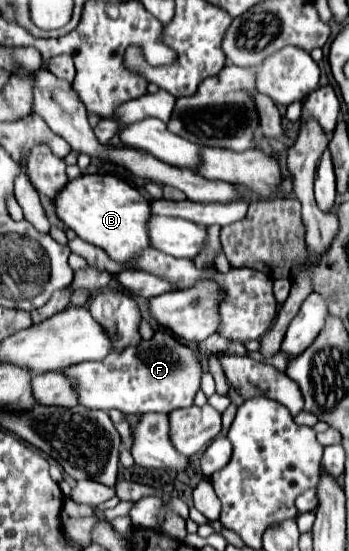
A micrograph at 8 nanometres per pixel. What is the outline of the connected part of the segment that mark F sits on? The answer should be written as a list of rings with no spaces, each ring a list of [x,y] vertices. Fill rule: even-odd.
[[[158,329],[152,339],[142,339],[124,351],[114,351],[100,361],[78,363],[64,373],[72,375],[78,385],[78,403],[92,409],[118,409],[128,415],[138,413],[168,413],[180,407],[190,407],[200,391],[202,361],[198,351],[182,345],[170,331]]]

